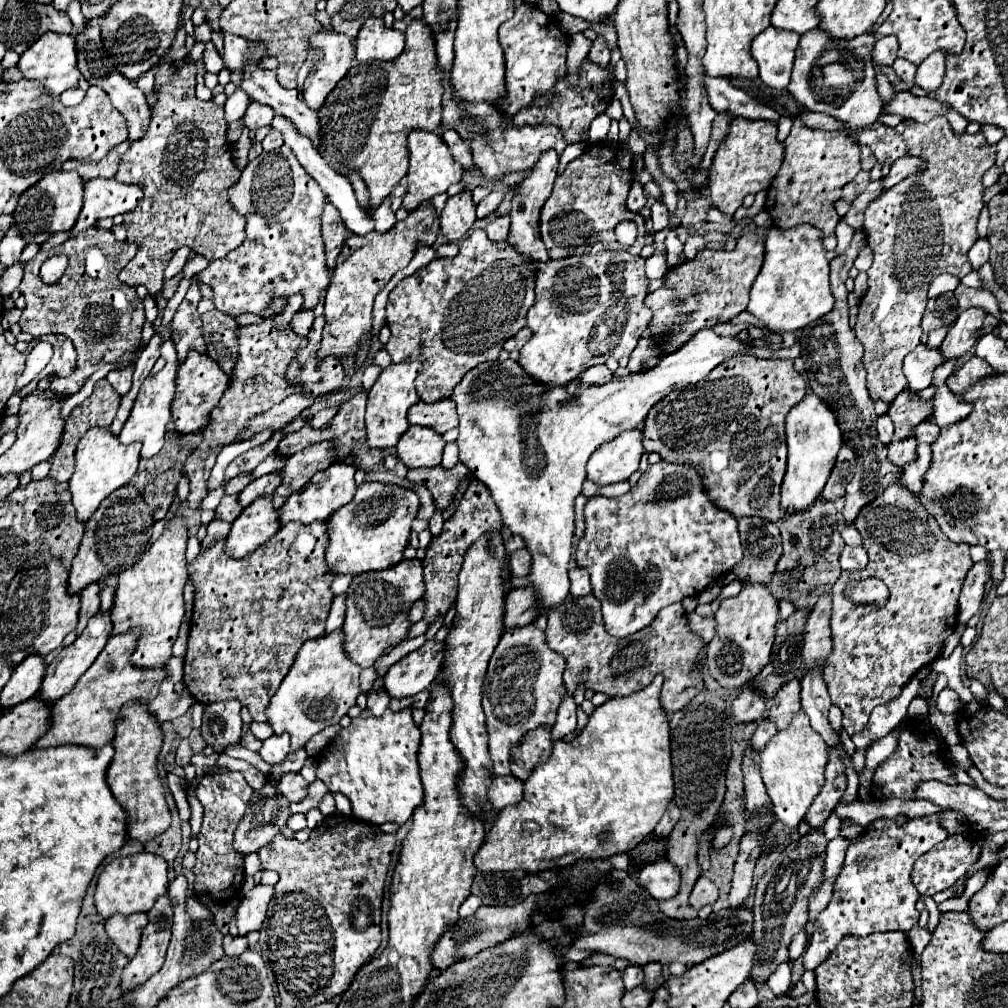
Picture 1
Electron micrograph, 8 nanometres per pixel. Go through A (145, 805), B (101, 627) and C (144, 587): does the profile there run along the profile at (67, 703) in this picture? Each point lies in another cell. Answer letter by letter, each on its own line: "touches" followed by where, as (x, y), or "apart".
A: touches (120, 711)
B: touches (84, 671)
C: touches (135, 649)

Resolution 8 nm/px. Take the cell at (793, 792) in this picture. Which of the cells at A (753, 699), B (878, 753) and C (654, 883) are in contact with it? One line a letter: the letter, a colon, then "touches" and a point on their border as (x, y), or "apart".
A: apart
B: apart
C: apart

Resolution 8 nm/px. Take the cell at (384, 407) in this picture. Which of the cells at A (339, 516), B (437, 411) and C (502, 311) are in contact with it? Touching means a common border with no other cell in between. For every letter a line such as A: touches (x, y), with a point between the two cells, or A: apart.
A: apart
B: touches (407, 412)
C: touches (416, 377)

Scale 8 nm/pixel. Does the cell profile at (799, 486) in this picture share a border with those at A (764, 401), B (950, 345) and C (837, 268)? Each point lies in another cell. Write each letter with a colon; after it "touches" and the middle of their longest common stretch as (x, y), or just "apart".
A: touches (786, 454)
B: apart
C: touches (833, 413)

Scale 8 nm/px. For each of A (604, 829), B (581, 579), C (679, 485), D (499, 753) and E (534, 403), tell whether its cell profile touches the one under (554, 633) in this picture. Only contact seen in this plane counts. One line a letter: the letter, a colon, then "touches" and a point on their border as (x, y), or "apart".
A: touches (646, 687)
B: touches (579, 596)
C: touches (632, 633)
D: touches (562, 656)
E: touches (558, 603)

